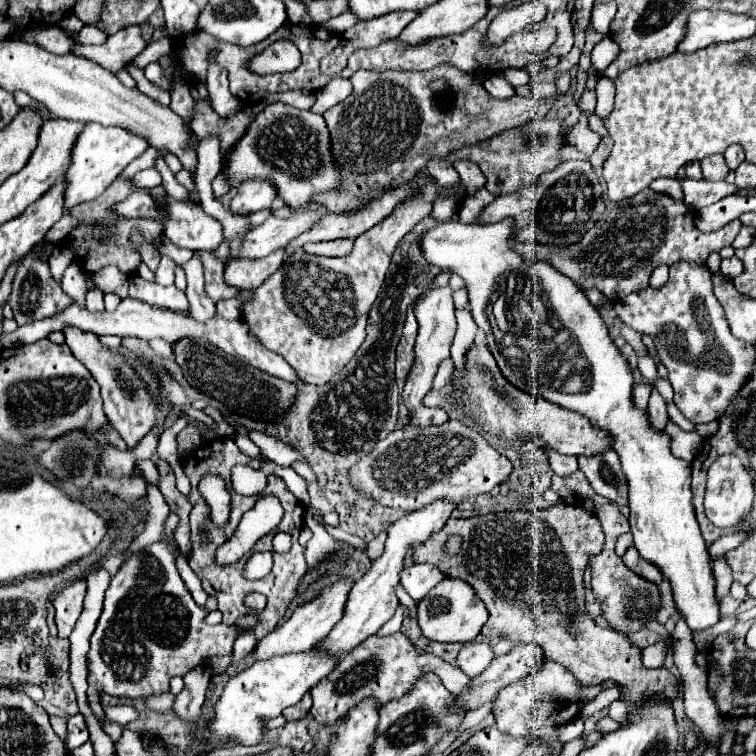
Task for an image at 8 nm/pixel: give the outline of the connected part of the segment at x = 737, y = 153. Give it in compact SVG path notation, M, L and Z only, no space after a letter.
M730 144L728 150L724 152L724 158L726 158L726 164L730 166L730 170L734 170L744 160L744 150L740 148L740 144Z

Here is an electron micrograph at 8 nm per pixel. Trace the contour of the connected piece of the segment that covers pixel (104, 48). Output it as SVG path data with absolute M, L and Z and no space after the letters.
M126 26L118 34L108 36L108 40L100 46L72 46L72 52L84 58L90 58L94 62L100 62L110 72L118 72L128 58L136 58L142 48L146 46L146 40L140 34L138 26Z

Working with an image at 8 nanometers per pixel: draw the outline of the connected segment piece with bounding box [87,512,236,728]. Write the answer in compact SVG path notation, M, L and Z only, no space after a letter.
M172 512L172 516L170 516L170 526L166 526L166 538L160 540L160 542L156 542L156 544L152 544L152 546L148 546L148 548L144 548L142 552L138 552L138 554L132 556L130 560L126 560L126 562L120 566L120 570L116 572L116 576L112 576L112 582L110 582L110 586L108 586L108 590L106 590L104 610L102 610L100 620L98 620L98 628L94 630L92 638L90 638L90 652L88 652L88 670L90 670L90 674L88 674L87 677L88 684L90 684L90 688L87 690L89 705L97 717L101 728L103 728L102 721L104 713L99 703L100 694L106 692L106 694L112 694L112 696L140 698L140 696L154 696L154 694L160 694L160 692L170 692L170 680L172 680L174 676L184 676L184 674L190 672L192 668L208 664L210 658L214 658L214 656L226 656L226 654L232 652L232 644L234 644L234 640L236 640L234 628L230 628L230 626L226 626L226 624L216 624L216 626L206 624L206 622L204 622L204 620L206 620L206 608L198 606L198 604L192 600L190 592L186 590L186 586L184 586L184 582L182 582L182 578L180 578L180 574L178 574L178 568L176 568L176 548L178 548L178 546L176 546L174 534L172 534L176 526L178 526L178 516L174 516L174 512Z

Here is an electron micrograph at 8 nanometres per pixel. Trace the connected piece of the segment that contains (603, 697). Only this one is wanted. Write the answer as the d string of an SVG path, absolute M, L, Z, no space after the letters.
M614 686L612 688L603 690L596 696L596 698L587 704L580 712L579 718L585 721L587 718L591 717L594 713L601 711L602 709L609 707L609 705L619 698L624 696L622 688L620 686Z

